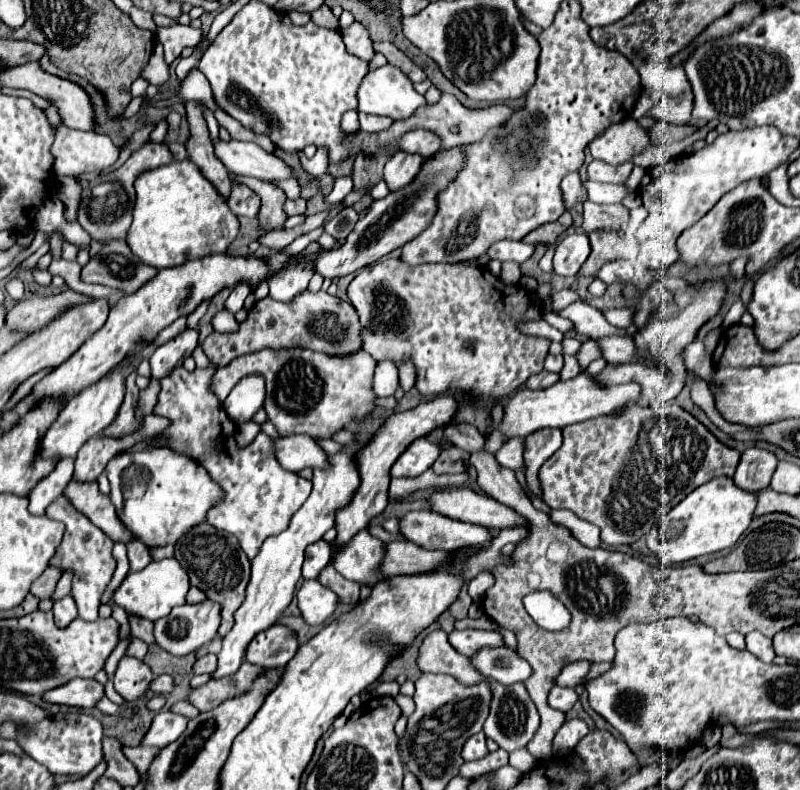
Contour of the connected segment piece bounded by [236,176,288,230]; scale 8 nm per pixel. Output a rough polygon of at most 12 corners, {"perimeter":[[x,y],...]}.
{"perimeter":[[238,176],[262,198],[260,226],[284,230],[288,200],[282,188],[258,178]]}

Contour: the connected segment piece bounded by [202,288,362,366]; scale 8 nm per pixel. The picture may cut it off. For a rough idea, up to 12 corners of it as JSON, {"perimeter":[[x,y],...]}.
{"perimeter":[[324,290],[258,300],[202,342],[218,366],[262,348],[358,350],[356,310]]}

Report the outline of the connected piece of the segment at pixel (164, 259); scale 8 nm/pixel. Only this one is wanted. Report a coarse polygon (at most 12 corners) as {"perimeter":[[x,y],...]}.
{"perimeter":[[192,160],[136,178],[128,246],[158,270],[226,252],[238,216]]}

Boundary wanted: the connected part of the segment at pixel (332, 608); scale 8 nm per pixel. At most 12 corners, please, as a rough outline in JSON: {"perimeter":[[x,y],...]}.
{"perimeter":[[304,580],[298,608],[310,626],[336,612],[336,594],[318,580]]}

